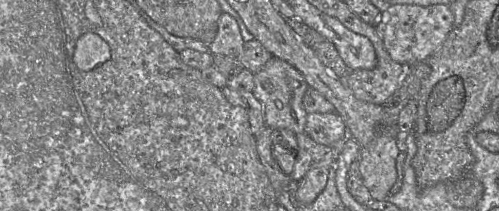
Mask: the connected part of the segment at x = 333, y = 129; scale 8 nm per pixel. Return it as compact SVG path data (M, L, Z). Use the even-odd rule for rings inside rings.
M336 112L309 113L305 132L317 143L331 146L348 137L347 127Z

